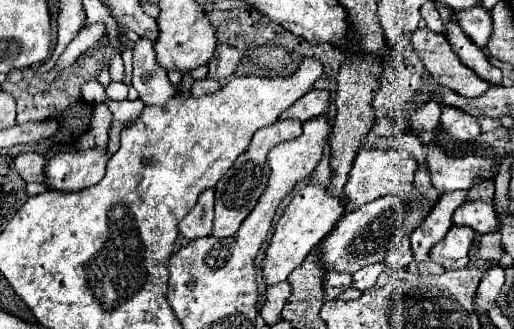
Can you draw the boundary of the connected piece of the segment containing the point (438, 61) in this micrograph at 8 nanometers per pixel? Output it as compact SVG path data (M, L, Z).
M418 28L410 34L410 42L428 74L440 86L446 86L466 98L480 96L490 88L490 84L486 84L460 62L442 34L434 34L428 28Z

